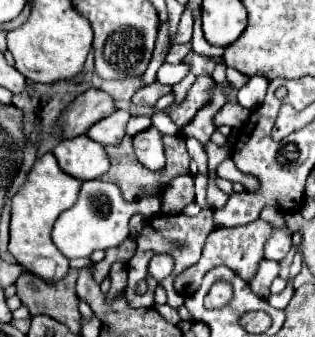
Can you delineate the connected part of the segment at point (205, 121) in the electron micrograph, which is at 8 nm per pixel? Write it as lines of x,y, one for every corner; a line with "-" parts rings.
216,86
216,90
214,90
214,94
212,94
210,104
208,104
208,106
204,106
204,108
194,116
194,120
192,120
188,126
184,126
184,130
182,130
182,132
184,132
184,136
194,136
198,142
206,144
206,142
210,140
212,132
216,130
216,126
214,126
212,118
214,118
214,114
222,108
222,104
226,104
226,98
224,98
222,88
220,88
220,86

